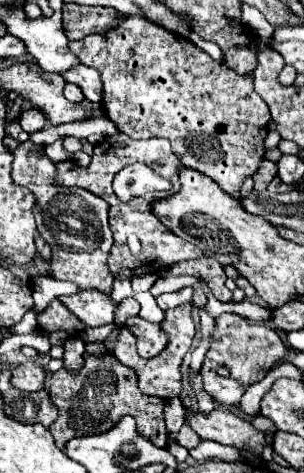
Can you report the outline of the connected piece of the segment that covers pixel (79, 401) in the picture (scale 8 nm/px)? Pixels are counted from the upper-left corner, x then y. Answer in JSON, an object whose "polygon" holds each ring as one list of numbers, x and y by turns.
{"polygon":[[85,353,85,365,79,373,69,373,67,369,59,369,57,373,53,373,49,381,49,397,59,409,57,421,49,427,59,449,65,449,65,443,73,437,107,431,113,425,113,421,119,421,123,415,131,415,135,417,135,421,159,421,159,447,167,445,163,399,139,393,135,371,127,369,121,361,115,361,115,355,111,353]]}

